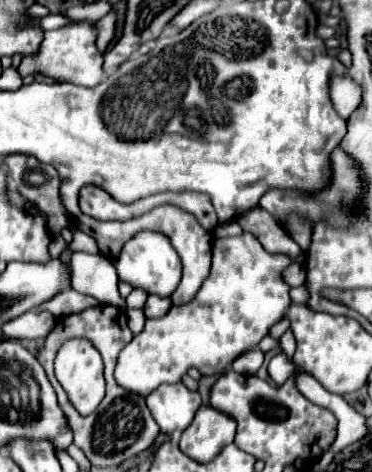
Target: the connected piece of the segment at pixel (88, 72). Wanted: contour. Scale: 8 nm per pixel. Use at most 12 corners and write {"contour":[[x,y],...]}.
{"contour":[[93,21],[45,31],[23,57],[21,77],[47,73],[65,83],[99,85],[103,55]]}

